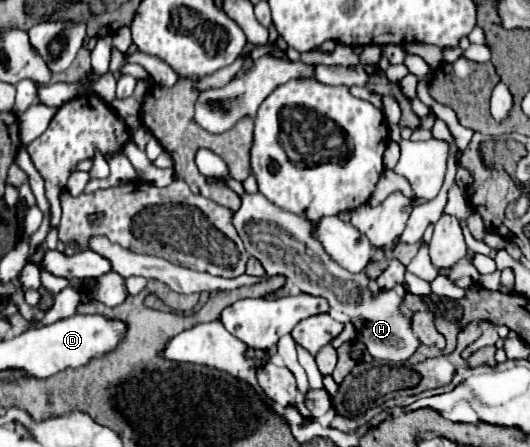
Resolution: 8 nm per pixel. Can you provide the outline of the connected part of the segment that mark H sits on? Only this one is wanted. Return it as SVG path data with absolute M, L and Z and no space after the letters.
M262 193L242 195L242 207L234 213L234 227L244 241L246 251L256 257L266 269L268 277L282 275L288 283L302 293L322 295L330 307L350 317L356 333L356 341L364 343L374 359L386 359L390 363L406 361L420 347L420 339L410 327L410 317L402 317L400 301L388 301L386 291L372 293L368 289L368 275L354 275L340 267L312 235L314 227L298 215L290 215L280 207L274 207Z

